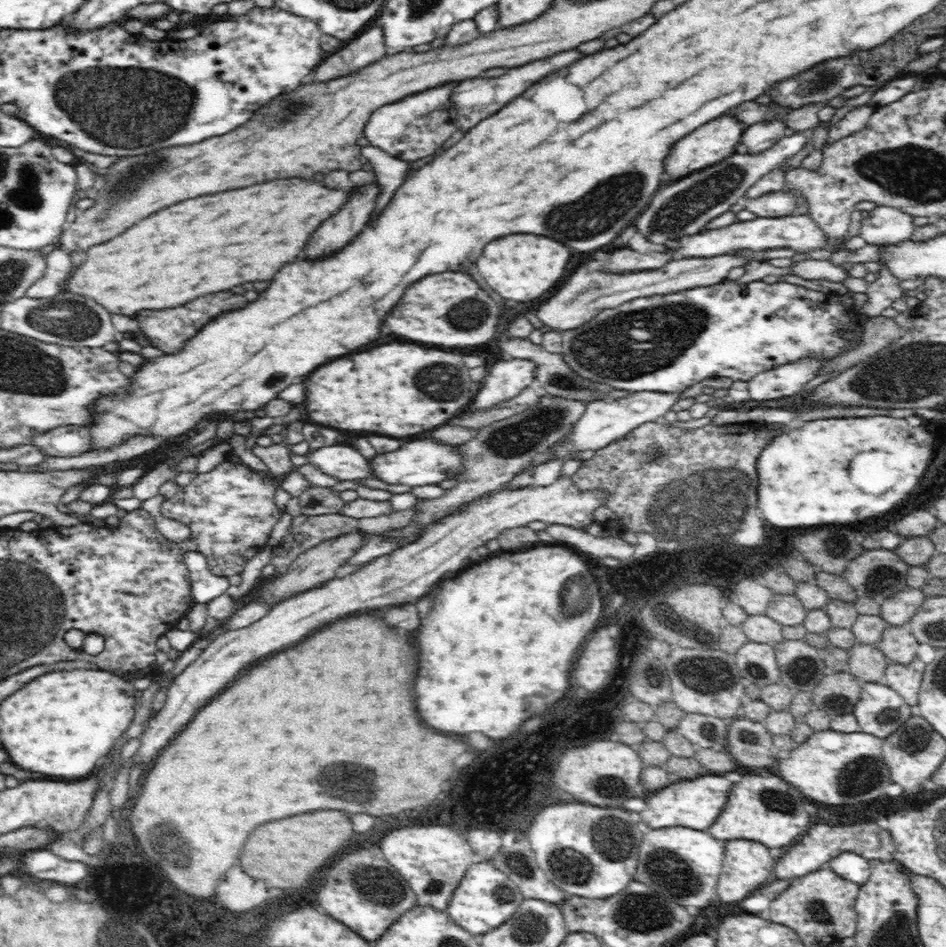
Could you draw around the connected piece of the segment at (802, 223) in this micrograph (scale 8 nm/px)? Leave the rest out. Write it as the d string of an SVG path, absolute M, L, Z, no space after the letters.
M788 215L778 218L756 217L748 221L735 221L727 226L708 229L696 232L696 235L682 236L680 242L676 242L674 248L665 248L666 251L676 254L674 258L710 258L728 253L742 251L765 251L770 248L792 248L798 250L798 253L804 250L816 250L822 248L828 238L822 232L822 229L816 225L808 215Z

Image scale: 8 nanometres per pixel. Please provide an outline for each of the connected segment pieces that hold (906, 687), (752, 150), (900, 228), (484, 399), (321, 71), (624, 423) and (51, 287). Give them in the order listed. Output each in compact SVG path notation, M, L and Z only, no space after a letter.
M917 654L910 663L905 665L891 662L884 670L884 683L915 708L926 665Z
M760 122L760 124L754 124L748 128L748 132L744 132L744 140L741 140L743 146L746 146L748 155L756 156L762 152L768 151L774 147L776 142L784 136L790 136L795 131L786 127L784 122Z
M877 205L870 211L868 220L862 222L860 234L866 237L867 244L898 244L898 242L904 242L912 236L916 227L912 223L912 218L913 216L902 212L900 209Z
M507 358L493 364L478 387L472 403L466 408L493 408L504 400L518 396L535 379L537 364L533 360Z
M380 24L368 28L360 40L352 40L352 44L346 42L346 46L332 56L328 56L324 62L316 66L310 80L326 82L332 78L340 79L349 76L350 72L360 70L384 56L384 34L380 32Z
M640 390L640 392L629 392L628 396L620 399L602 399L587 403L585 413L573 426L569 441L558 443L551 458L562 458L562 456L568 456L568 452L578 452L578 450L582 452L582 450L604 448L612 440L628 434L645 422L661 420L664 414L674 406L674 403L681 398L683 391L653 392Z
M56 240L46 257L47 269L44 276L34 282L26 292L26 296L30 298L52 298L63 292L64 282L74 270L70 255L61 246L60 240Z

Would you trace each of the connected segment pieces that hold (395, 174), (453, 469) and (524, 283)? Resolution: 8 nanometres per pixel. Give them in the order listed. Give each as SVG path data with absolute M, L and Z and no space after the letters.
M371 145L362 148L361 153L364 158L368 159L368 169L374 170L375 180L378 180L378 184L382 188L376 210L374 210L374 216L378 216L382 212L382 208L390 202L390 198L398 190L398 186L404 182L404 176L410 170L410 162L400 160Z
M418 440L418 442L408 442L400 450L386 452L374 456L370 460L372 466L372 477L382 480L386 484L404 484L408 487L426 486L426 484L438 484L442 480L455 478L458 472L464 473L463 460L455 447L434 440Z
M504 236L500 240L492 240L476 260L476 270L484 278L484 282L496 290L506 300L530 302L554 288L562 276L566 274L566 266L570 260L570 250L544 236Z

